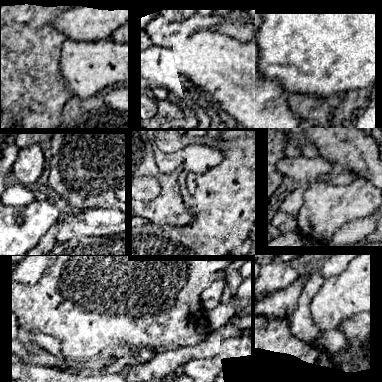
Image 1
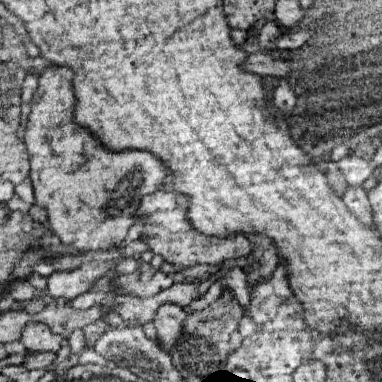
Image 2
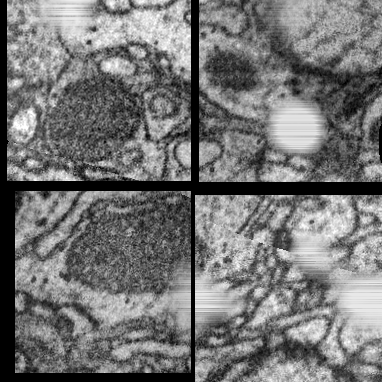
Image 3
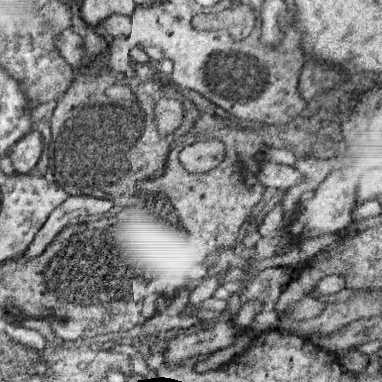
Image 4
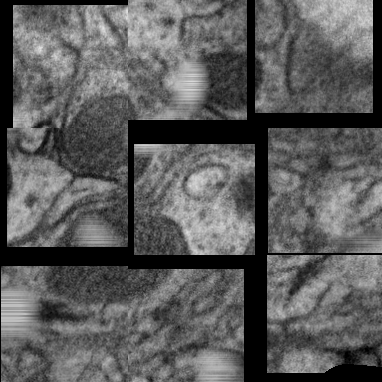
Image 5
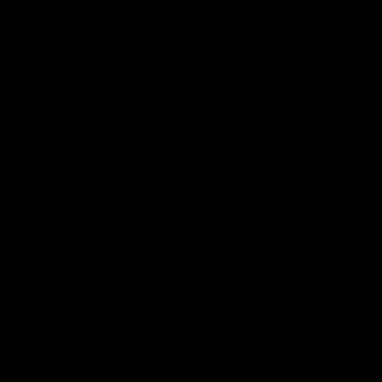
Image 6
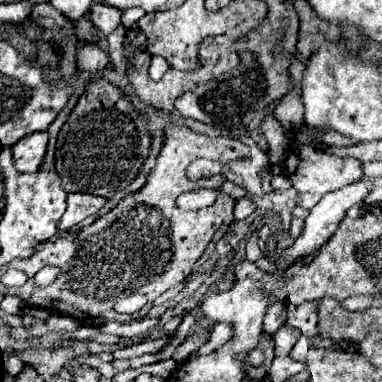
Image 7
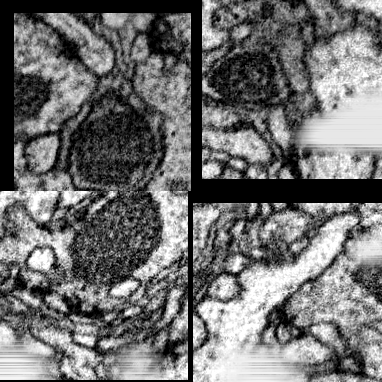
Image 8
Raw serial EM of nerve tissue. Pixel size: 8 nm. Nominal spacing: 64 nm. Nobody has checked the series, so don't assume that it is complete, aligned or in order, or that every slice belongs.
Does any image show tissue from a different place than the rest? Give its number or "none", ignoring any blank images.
2

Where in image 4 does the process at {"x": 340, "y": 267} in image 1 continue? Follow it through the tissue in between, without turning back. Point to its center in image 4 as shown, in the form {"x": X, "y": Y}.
{"x": 332, "y": 285}

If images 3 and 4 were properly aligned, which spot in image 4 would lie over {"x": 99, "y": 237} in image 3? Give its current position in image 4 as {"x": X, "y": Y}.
{"x": 73, "y": 253}

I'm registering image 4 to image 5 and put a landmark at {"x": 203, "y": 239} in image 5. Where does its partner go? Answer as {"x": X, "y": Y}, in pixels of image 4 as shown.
{"x": 196, "y": 212}

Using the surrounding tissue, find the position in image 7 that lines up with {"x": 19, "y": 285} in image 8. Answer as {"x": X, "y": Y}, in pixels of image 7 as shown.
{"x": 25, "y": 299}

